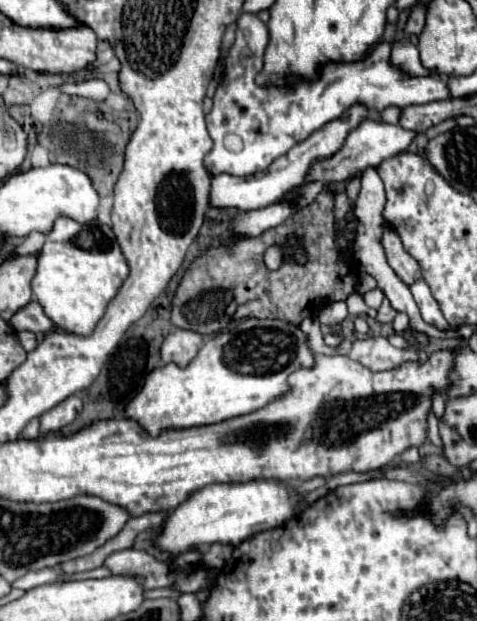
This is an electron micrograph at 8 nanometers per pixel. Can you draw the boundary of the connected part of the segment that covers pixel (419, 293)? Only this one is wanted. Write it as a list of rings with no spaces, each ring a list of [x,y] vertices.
[[[423,277],[415,279],[415,283],[411,283],[409,289],[411,289],[413,297],[415,297],[415,303],[417,303],[419,311],[421,311],[423,321],[427,321],[427,323],[431,323],[431,325],[435,325],[439,329],[449,329],[449,323],[445,321],[445,317],[443,317],[443,313],[439,309],[439,303],[433,299],[431,289],[425,283],[425,279]]]

